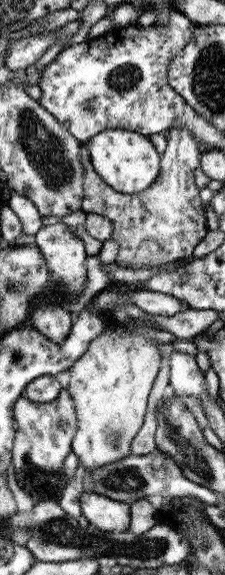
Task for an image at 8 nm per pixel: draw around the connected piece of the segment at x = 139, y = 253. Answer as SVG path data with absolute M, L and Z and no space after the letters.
M177 124L169 130L166 150L160 158L159 176L149 188L135 194L115 191L95 171L88 151L84 147L81 149L82 162L86 166L82 211L101 214L111 220L114 226L112 239L119 244L116 264L123 268L146 269L147 266L161 266L191 256L195 246L209 231L205 203L195 184L195 171L200 168L204 147L185 126Z

